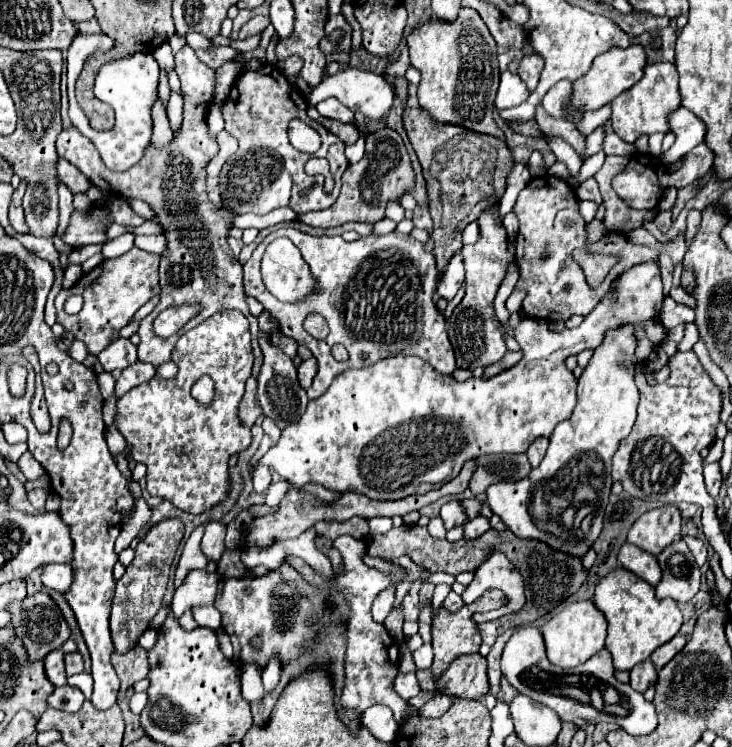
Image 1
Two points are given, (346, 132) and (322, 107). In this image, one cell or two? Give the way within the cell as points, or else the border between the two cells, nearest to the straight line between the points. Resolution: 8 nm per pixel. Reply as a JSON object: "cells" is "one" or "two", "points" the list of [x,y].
{"cells":"two","points":[[315,108],[316,111],[325,118],[337,120],[337,122],[342,122],[343,124],[352,124],[354,127],[357,127]]}

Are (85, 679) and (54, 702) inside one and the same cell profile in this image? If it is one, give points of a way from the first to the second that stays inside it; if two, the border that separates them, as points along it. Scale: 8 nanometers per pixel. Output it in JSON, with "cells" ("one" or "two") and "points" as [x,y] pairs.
{"cells":"two","points":[[67,685],[72,686],[73,688],[78,688],[82,692],[82,695],[86,698],[86,700]]}

